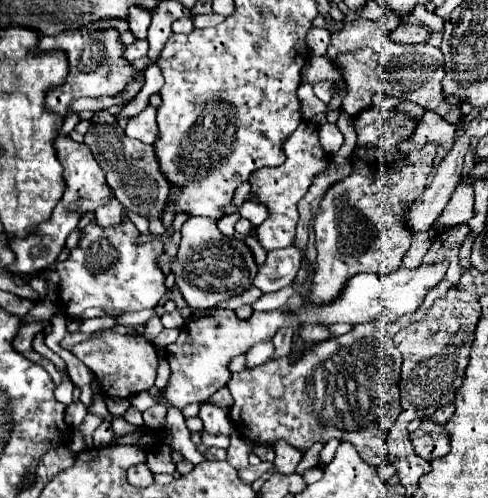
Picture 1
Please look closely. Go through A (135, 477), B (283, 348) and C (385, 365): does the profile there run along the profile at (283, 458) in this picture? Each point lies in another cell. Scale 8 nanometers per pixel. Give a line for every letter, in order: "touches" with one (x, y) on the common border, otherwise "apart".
A: apart
B: apart
C: touches (289, 444)

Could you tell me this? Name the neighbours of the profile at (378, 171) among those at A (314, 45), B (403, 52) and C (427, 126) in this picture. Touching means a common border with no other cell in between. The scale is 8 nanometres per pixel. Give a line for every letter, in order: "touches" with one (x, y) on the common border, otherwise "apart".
A: apart
B: touches (361, 111)
C: touches (410, 140)

